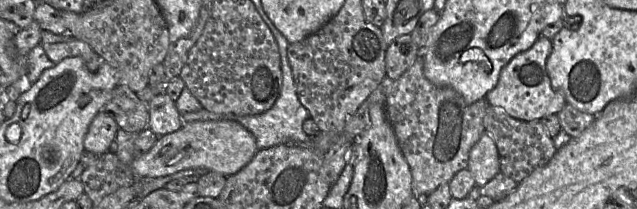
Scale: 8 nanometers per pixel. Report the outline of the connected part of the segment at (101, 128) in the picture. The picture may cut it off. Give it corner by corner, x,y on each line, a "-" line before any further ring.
99,112
93,118
84,138
84,150
97,156
107,153
118,131
115,120
107,113

